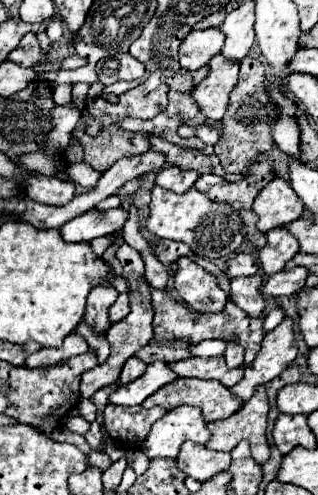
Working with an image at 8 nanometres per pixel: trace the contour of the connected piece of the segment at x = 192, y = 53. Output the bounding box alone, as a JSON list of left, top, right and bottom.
[180,28,224,70]

